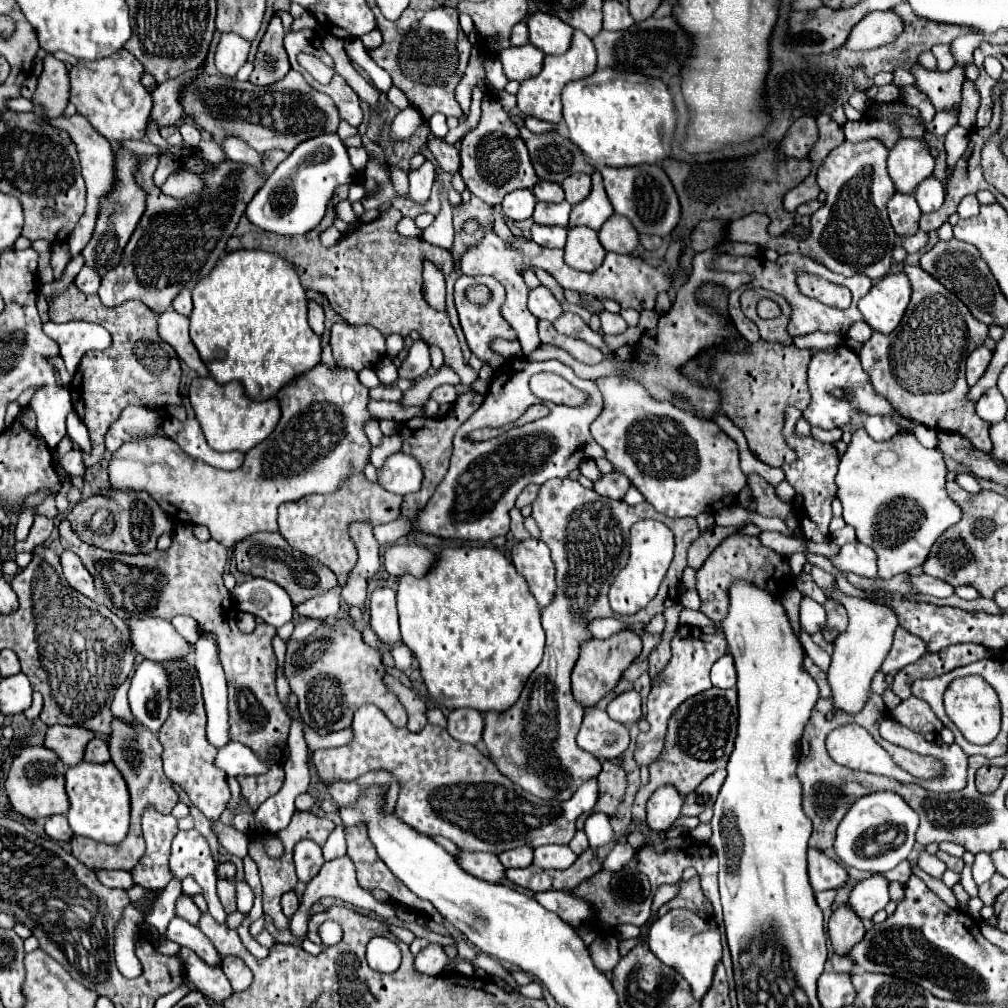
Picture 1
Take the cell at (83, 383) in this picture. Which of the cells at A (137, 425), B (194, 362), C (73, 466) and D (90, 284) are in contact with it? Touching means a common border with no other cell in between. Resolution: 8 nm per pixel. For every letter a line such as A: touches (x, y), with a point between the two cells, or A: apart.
A: touches (120, 414)
B: touches (166, 341)
C: touches (83, 461)
D: touches (83, 291)

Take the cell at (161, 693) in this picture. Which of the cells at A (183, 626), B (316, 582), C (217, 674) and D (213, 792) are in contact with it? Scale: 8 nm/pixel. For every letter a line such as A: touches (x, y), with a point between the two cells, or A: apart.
A: apart
B: apart
C: apart
D: touches (168, 695)

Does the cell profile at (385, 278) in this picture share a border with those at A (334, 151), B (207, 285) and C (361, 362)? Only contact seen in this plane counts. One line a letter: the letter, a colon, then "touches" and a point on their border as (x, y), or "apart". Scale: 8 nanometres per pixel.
A: touches (286, 236)
B: touches (278, 255)
C: touches (366, 324)

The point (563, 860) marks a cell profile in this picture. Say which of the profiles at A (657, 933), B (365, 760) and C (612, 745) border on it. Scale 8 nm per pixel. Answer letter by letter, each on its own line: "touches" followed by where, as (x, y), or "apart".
A: apart
B: touches (551, 844)
C: apart

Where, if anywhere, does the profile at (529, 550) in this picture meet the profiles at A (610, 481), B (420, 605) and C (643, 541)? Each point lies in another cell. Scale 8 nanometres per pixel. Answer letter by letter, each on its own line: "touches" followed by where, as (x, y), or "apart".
A: apart
B: touches (527, 583)
C: apart

